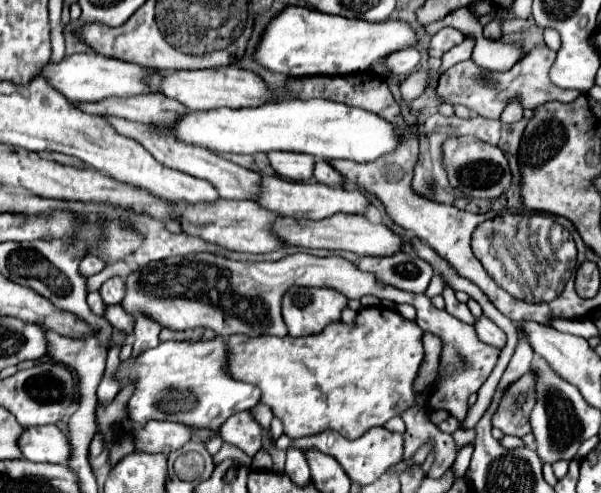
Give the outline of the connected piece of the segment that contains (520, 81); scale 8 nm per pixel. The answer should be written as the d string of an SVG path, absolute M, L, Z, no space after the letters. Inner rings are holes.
M545 45L535 47L527 57L523 57L521 61L517 61L509 71L505 73L491 73L485 71L481 67L477 67L473 61L463 61L453 65L451 69L447 69L441 77L439 77L439 87L437 87L437 95L447 101L447 103L459 103L469 107L471 111L475 111L477 115L483 115L487 119L499 119L501 111L505 109L505 105L515 97L521 95L523 107L525 109L537 109L545 103L551 101L561 101L561 103L569 103L575 101L579 95L583 95L581 91L573 91L573 89L561 89L557 85L551 83L549 79L549 69L555 62L556 52L547 49Z

